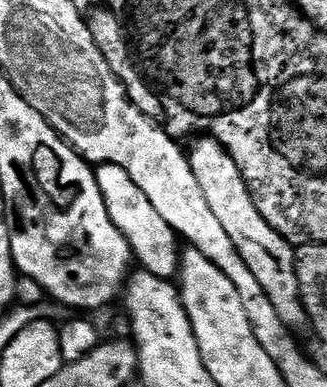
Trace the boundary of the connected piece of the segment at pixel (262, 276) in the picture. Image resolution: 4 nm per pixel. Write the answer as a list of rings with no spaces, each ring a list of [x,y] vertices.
[[[210,136],[200,137],[196,142],[199,143],[189,150],[191,171],[193,176],[197,176],[197,184],[201,184],[201,192],[205,192],[205,200],[209,200],[209,208],[213,208],[213,216],[217,216],[217,221],[225,228],[229,240],[233,240],[233,248],[241,252],[241,260],[245,260],[249,272],[257,276],[257,284],[265,288],[265,296],[269,296],[277,316],[281,316],[288,328],[304,325],[307,322],[307,309],[299,295],[299,281],[295,271],[296,247],[283,239],[267,223],[265,216],[261,216],[227,149]]]

